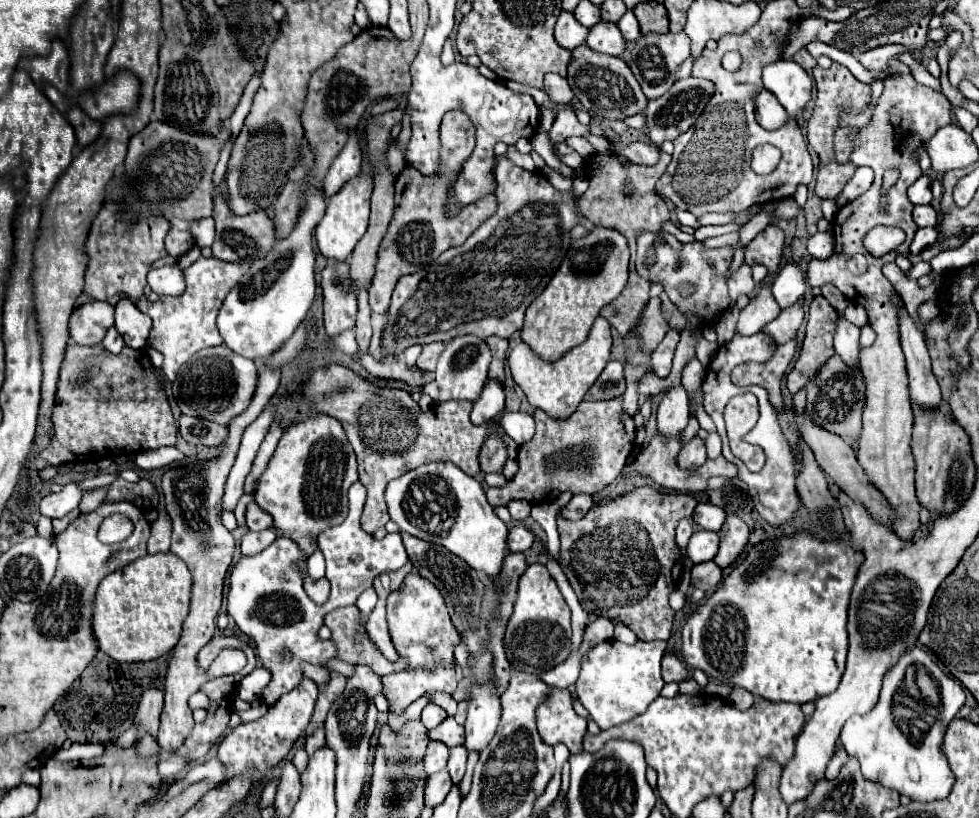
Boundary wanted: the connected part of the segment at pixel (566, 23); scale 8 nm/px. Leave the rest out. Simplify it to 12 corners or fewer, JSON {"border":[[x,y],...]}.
{"border":[[561,11],[555,41],[573,51],[587,39],[573,13]]}

